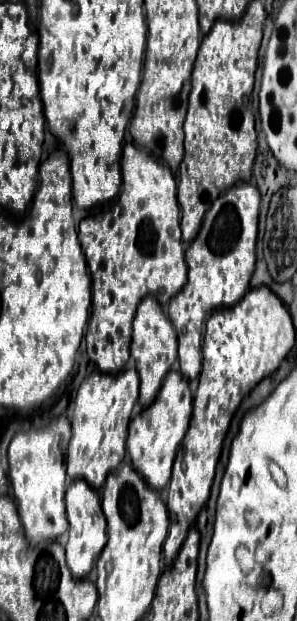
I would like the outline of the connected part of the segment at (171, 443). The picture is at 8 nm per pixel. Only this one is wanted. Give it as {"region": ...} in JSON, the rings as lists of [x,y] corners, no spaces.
{"region":[[[171,370],[165,376],[155,402],[151,402],[151,406],[143,408],[129,422],[127,452],[131,456],[133,466],[137,468],[137,472],[141,472],[141,476],[145,478],[145,482],[149,484],[149,488],[163,490],[165,484],[169,482],[169,478],[171,478],[171,466],[173,466],[177,448],[179,448],[179,444],[181,444],[187,428],[189,428],[191,410],[193,410],[191,384],[189,384],[187,376],[183,376],[177,370]]]}

